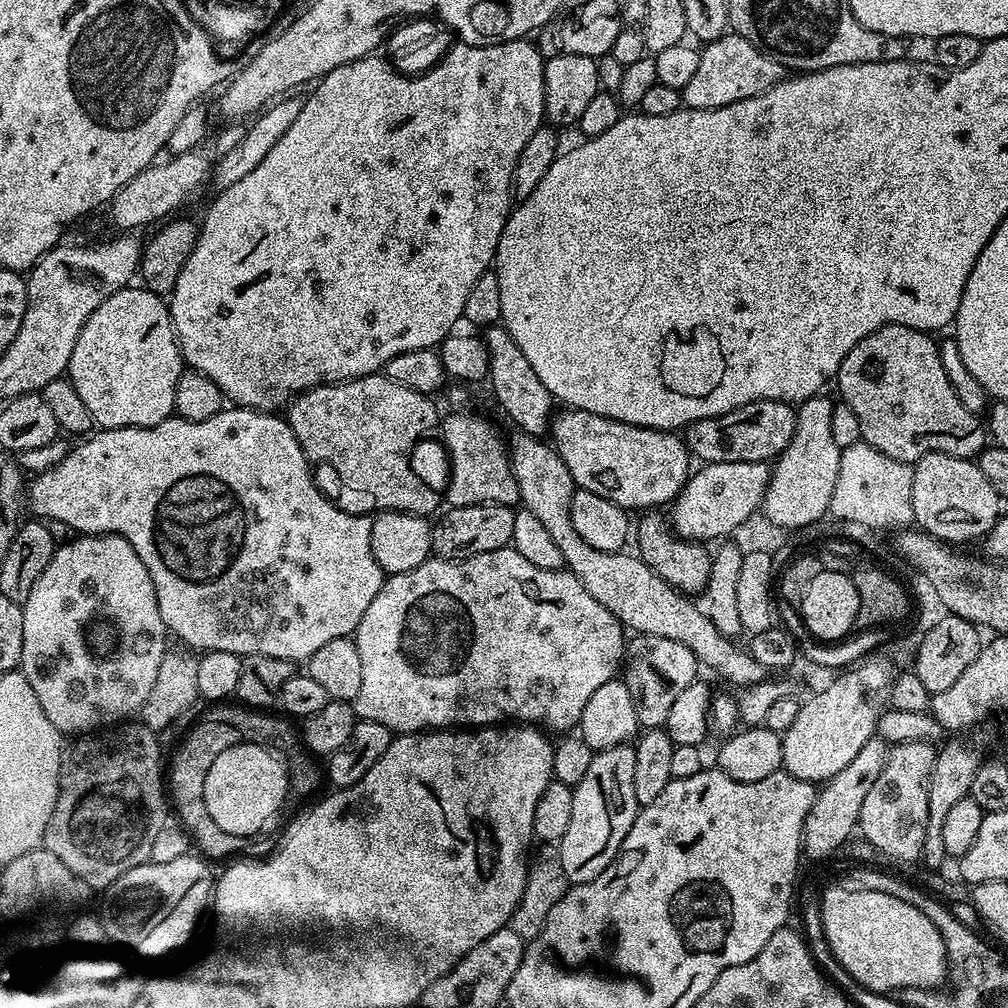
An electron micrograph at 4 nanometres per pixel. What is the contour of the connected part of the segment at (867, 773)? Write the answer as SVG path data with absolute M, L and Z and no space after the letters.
M873 735L858 750L858 755L846 766L846 770L838 770L834 778L830 778L819 789L814 806L810 814L804 819L804 846L803 855L812 860L824 860L832 856L840 847L842 849L853 839L860 823L860 811L862 810L862 798L870 794L870 786L878 782L878 774L882 774L882 768L886 766L890 745L881 736Z

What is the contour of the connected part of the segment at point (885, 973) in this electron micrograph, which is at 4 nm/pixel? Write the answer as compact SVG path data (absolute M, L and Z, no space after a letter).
M847 886L823 889L820 899L822 926L826 942L839 963L854 977L857 983L871 992L894 994L900 988L935 988L949 979L950 961L944 945L944 936L934 922L922 914L918 906L894 898L894 894L882 894L874 890L854 890Z

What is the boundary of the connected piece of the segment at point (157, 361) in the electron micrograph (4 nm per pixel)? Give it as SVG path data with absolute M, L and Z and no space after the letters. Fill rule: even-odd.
M129 286L119 288L113 296L106 298L90 318L82 326L82 334L78 334L78 342L74 342L74 354L70 354L70 362L66 373L67 379L73 384L74 390L86 404L86 409L92 415L93 421L101 429L106 428L149 428L158 422L169 419L175 413L174 390L178 386L178 378L186 371L183 356L180 354L180 345L176 343L176 331L172 328L172 314L169 305L161 297L155 296L143 286Z

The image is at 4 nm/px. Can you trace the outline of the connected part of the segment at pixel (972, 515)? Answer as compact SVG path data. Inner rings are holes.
M931 452L916 461L914 478L914 510L912 518L917 529L952 546L964 546L967 540L979 541L988 535L1002 515L1002 499L995 492L975 459L963 460L950 454Z

